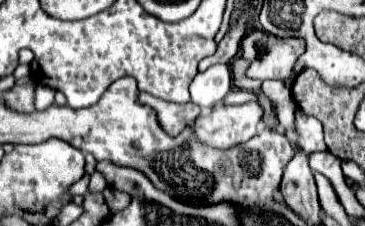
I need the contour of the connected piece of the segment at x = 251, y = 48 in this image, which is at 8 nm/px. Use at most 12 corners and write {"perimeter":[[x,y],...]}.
{"perimeter":[[252,29],[240,41],[246,77],[286,81],[304,41]]}

